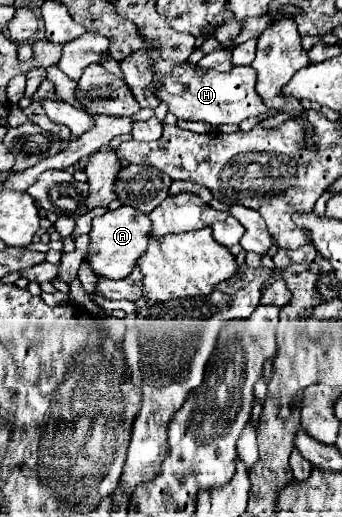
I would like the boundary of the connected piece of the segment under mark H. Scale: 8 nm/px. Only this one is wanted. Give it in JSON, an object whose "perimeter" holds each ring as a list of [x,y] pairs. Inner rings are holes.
{"perimeter":[[[190,64],[176,66],[158,86],[156,96],[164,100],[170,112],[182,120],[202,120],[212,126],[240,124],[250,116],[276,116],[278,110],[268,108],[256,92],[256,70],[252,66],[234,66],[228,72],[196,72]]]}

